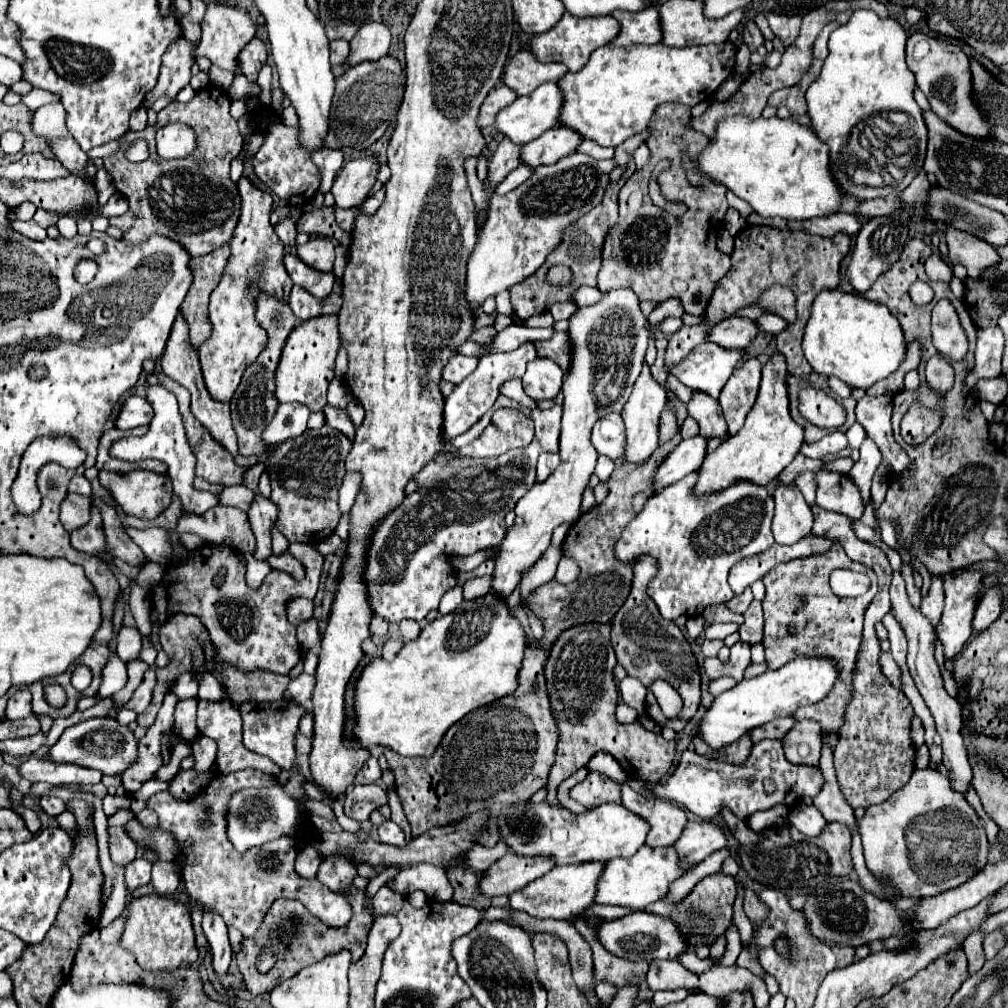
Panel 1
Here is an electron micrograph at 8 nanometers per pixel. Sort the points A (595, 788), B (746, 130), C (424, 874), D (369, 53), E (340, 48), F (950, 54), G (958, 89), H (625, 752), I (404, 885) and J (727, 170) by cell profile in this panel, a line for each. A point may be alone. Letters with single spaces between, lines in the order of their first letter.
A
B J
C I
D
E
F G
H

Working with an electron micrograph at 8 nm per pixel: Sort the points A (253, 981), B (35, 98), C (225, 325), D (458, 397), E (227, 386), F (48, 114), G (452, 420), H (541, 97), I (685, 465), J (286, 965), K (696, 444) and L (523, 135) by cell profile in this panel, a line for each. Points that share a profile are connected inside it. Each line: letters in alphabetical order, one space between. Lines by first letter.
A J
B
C E
D G
F
H L
I K

